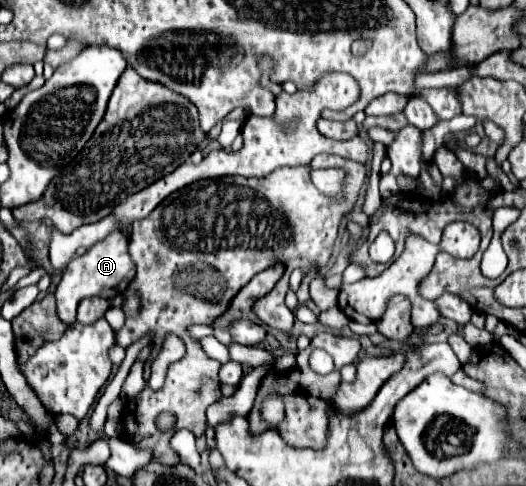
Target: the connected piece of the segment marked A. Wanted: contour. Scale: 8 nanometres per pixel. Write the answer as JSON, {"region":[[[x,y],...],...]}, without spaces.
{"region":[[[113,230],[105,240],[91,246],[83,256],[77,256],[71,260],[71,264],[65,268],[63,278],[55,290],[57,314],[65,324],[75,322],[75,312],[77,312],[77,306],[83,298],[91,298],[91,296],[115,298],[117,294],[121,296],[127,290],[127,286],[131,284],[133,274],[135,274],[135,264],[129,256],[127,244],[129,244],[129,240],[123,236],[123,232]]]}

